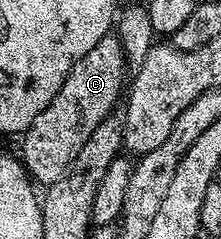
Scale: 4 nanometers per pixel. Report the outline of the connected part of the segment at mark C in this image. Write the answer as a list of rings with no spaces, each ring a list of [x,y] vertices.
[[[108,33],[74,68],[70,68],[70,76],[58,88],[58,96],[42,113],[30,128],[24,131],[22,141],[24,141],[24,156],[22,163],[31,177],[33,183],[47,188],[54,184],[72,165],[74,156],[78,156],[78,151],[82,149],[82,144],[90,140],[90,132],[106,120],[117,109],[116,101],[121,101],[126,90],[126,63],[124,60],[124,49],[120,39],[115,33]]]

